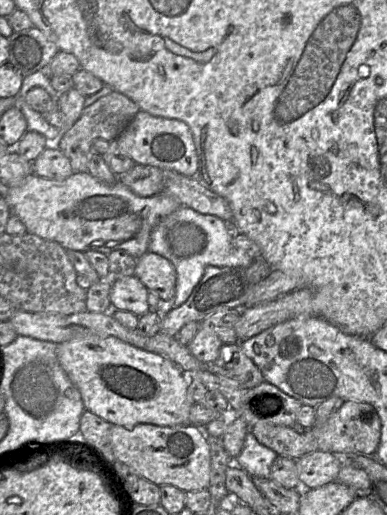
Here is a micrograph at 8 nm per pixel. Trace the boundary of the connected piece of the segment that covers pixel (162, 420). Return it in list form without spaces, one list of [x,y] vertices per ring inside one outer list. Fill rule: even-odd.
[[[85,336],[75,337],[72,340],[57,344],[57,358],[71,382],[80,392],[85,410],[94,413],[112,425],[119,425],[125,428],[133,428],[137,424],[153,424],[157,426],[176,426],[190,424],[190,408],[194,403],[197,402],[192,402],[192,398],[188,394],[187,388],[189,380],[186,374],[178,366],[160,354],[136,348],[113,336]]]

